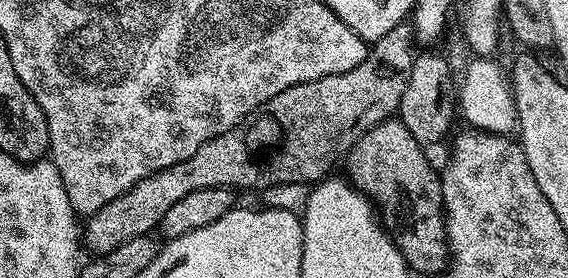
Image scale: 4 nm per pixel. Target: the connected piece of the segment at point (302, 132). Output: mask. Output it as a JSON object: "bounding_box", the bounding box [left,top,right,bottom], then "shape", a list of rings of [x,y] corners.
{"bounding_box":[83,21,415,256],"shape":[[[403,21],[395,24],[391,32],[382,34],[369,46],[369,55],[363,60],[363,64],[342,74],[283,88],[279,96],[271,96],[271,100],[257,107],[235,128],[207,140],[201,145],[199,152],[195,152],[195,156],[187,156],[187,160],[144,178],[139,184],[123,192],[123,196],[115,196],[115,200],[88,215],[83,222],[84,249],[86,246],[93,256],[110,254],[115,252],[115,248],[119,248],[119,244],[135,240],[135,236],[153,234],[160,227],[163,216],[167,216],[167,208],[171,208],[175,200],[183,200],[187,192],[199,192],[199,188],[227,188],[234,192],[260,191],[270,186],[300,186],[322,181],[332,171],[329,169],[340,158],[342,161],[360,138],[373,132],[369,130],[375,129],[384,118],[393,118],[398,113],[403,90],[411,77],[415,57],[413,46],[415,47],[415,39],[412,25]]]}

